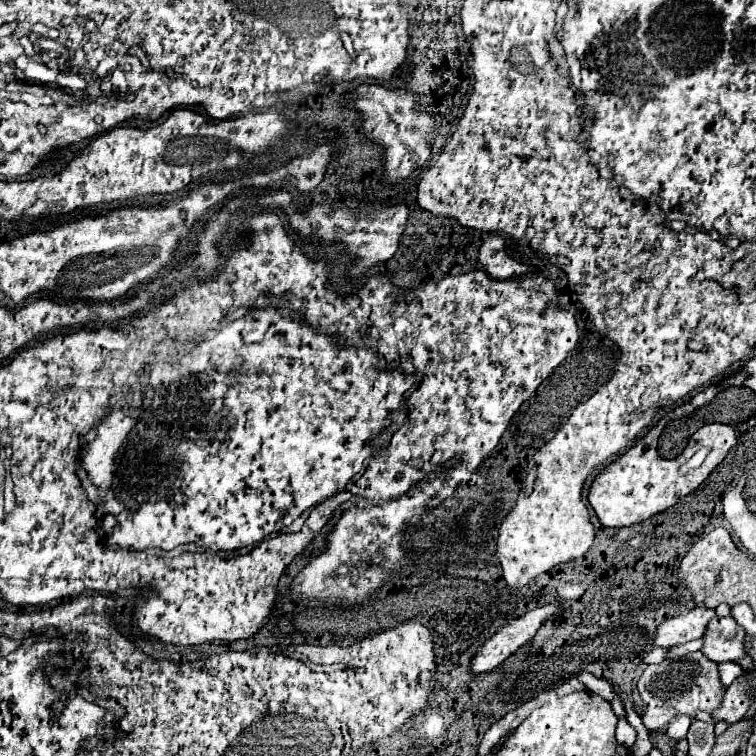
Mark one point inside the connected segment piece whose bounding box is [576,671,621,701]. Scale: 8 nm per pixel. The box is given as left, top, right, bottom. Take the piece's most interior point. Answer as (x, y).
(600, 686)

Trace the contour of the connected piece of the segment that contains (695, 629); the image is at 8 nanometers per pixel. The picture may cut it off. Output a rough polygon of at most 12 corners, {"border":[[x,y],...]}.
{"border":[[693,607],[663,621],[655,647],[673,647],[703,637],[713,609]]}

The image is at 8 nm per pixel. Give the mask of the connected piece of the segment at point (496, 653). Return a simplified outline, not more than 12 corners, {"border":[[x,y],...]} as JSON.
{"border":[[559,603],[537,607],[487,639],[469,663],[487,673],[531,641]]}

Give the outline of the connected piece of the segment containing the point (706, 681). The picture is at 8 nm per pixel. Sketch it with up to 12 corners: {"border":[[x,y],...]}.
{"border":[[699,651],[639,677],[649,733],[671,717],[711,713],[725,693]]}

